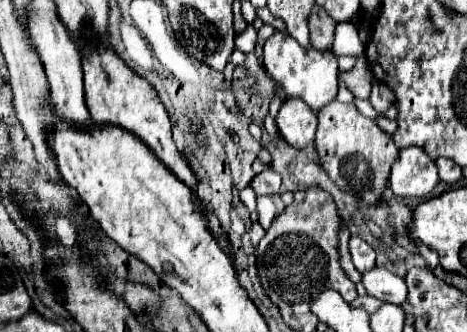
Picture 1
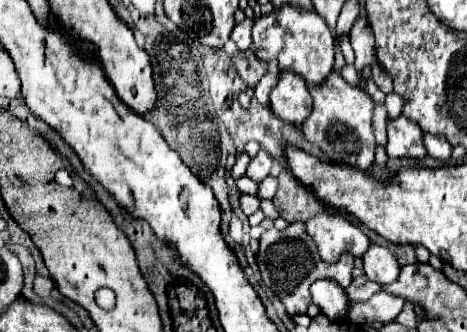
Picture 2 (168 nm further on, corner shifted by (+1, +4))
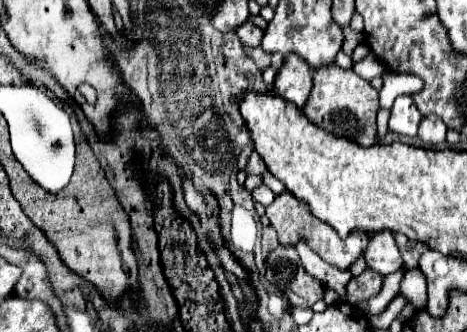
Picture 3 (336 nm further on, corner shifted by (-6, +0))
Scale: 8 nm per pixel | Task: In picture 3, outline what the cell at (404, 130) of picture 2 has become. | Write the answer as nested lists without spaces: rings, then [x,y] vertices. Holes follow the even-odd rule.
[[[400,95],[394,105],[392,105],[392,115],[390,115],[390,133],[396,135],[408,135],[416,137],[418,135],[418,125],[420,125],[420,111],[414,105],[414,99],[410,95]]]

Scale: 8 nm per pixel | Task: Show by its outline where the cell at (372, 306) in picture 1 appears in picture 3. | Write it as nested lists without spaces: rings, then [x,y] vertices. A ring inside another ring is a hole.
[[[366,269],[362,275],[352,277],[352,281],[348,283],[348,303],[360,305],[368,301],[382,289],[382,281],[384,277],[372,269]]]

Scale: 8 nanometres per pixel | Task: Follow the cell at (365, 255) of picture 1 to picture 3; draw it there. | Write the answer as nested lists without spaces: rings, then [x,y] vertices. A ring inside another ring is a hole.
[[[282,191],[280,195],[274,197],[274,201],[270,203],[270,207],[266,207],[266,217],[270,219],[270,225],[276,229],[278,233],[278,241],[284,247],[296,247],[300,239],[306,241],[306,245],[318,253],[326,263],[338,267],[338,269],[348,269],[352,265],[352,261],[356,257],[360,257],[368,245],[368,233],[360,233],[360,229],[356,229],[356,233],[348,233],[346,239],[340,239],[336,229],[332,229],[328,223],[320,221],[318,217],[314,217],[310,213],[310,209],[306,205],[302,205],[302,201],[298,201],[292,193]]]

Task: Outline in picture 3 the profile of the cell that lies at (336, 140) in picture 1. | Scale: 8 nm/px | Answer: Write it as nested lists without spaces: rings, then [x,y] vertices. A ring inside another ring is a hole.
[[[336,63],[322,65],[312,73],[312,91],[304,105],[304,115],[316,125],[324,127],[330,133],[342,133],[354,137],[360,145],[376,143],[376,111],[378,111],[378,91],[370,81],[356,75],[352,69],[340,69]]]

